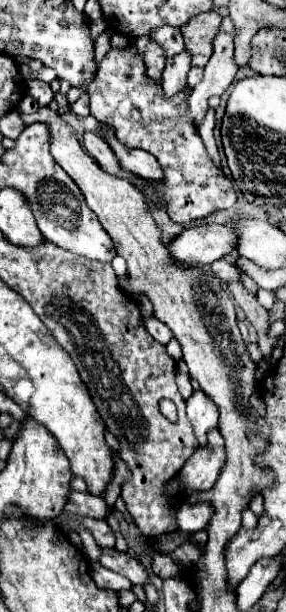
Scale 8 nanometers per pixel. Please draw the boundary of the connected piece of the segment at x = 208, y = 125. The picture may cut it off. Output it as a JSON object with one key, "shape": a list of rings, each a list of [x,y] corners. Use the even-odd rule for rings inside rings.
{"shape":[[[208,109],[206,118],[204,118],[202,124],[198,126],[198,134],[200,134],[200,138],[202,138],[202,142],[204,142],[206,150],[208,150],[208,156],[212,158],[214,166],[220,168],[220,154],[218,154],[216,142],[214,142],[214,109]]]}

